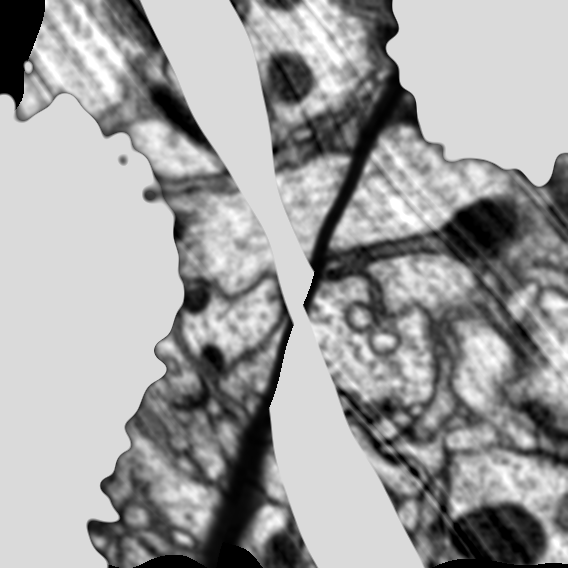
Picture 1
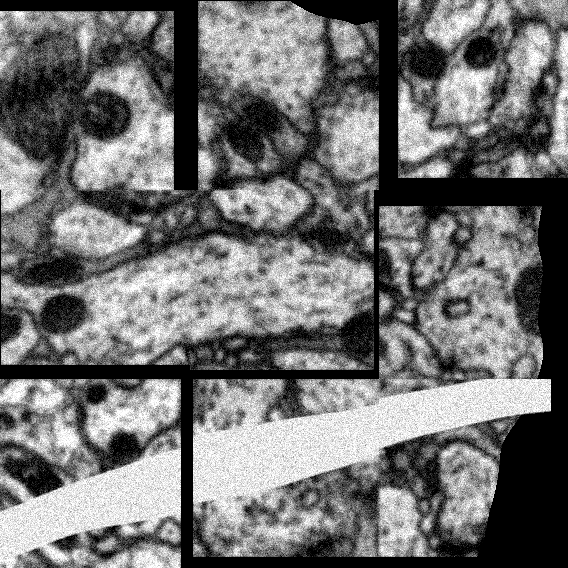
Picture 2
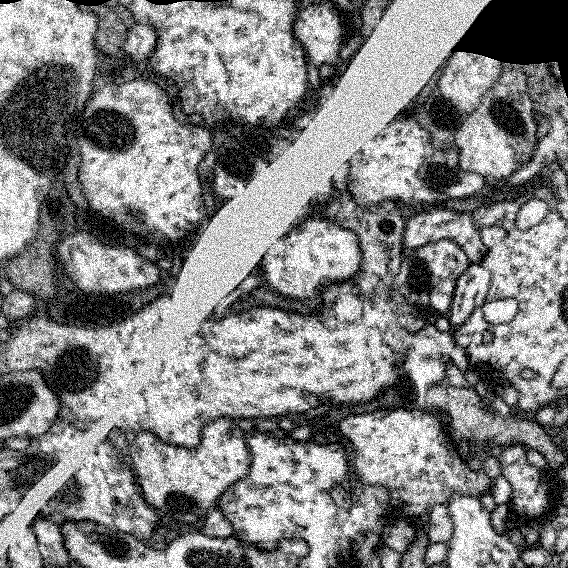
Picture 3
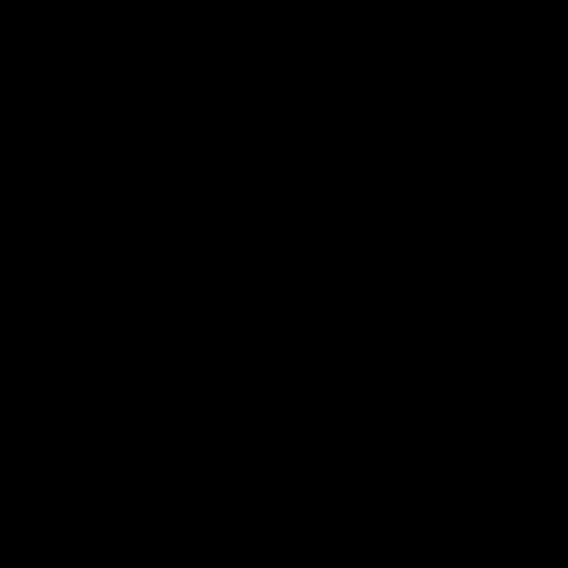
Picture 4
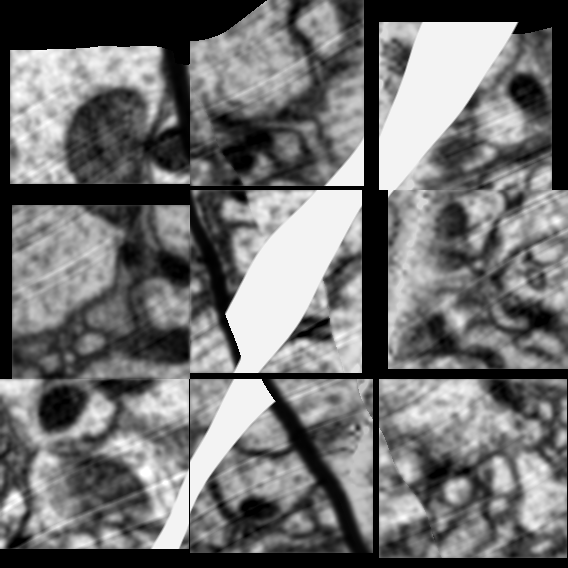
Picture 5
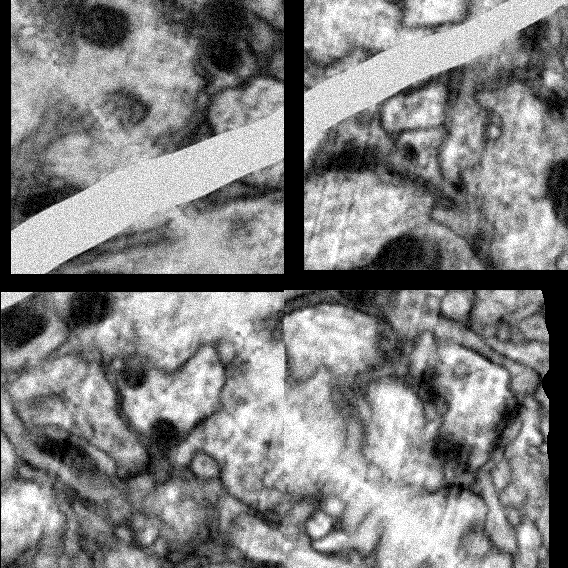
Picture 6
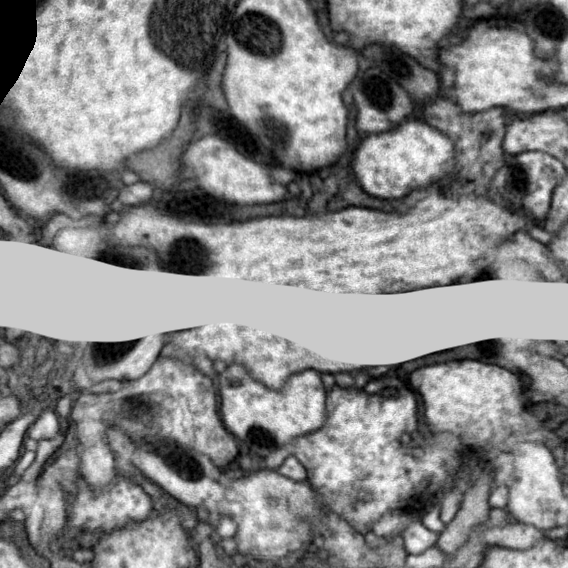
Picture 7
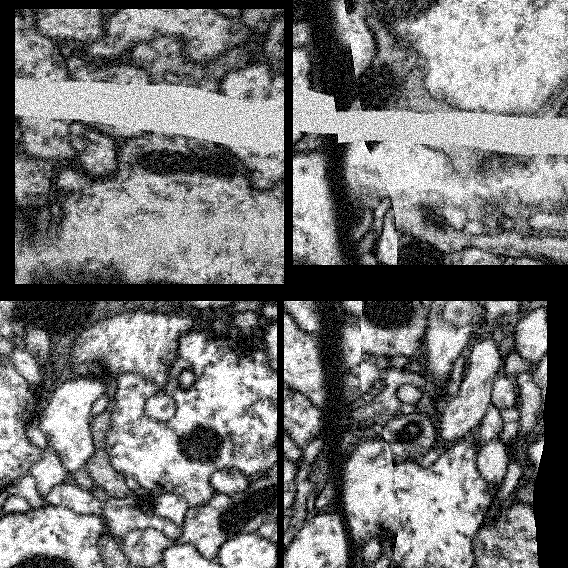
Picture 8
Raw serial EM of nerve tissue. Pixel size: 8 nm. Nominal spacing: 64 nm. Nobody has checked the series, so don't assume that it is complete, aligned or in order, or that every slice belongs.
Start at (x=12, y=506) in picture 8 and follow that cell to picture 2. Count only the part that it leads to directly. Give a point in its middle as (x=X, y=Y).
(x=393, y=532)

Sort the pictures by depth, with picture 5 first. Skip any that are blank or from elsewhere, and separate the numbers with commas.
5, 3, 7, 2, 6, 1, 8

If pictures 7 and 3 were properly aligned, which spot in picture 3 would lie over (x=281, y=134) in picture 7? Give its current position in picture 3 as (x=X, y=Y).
(x=139, y=215)

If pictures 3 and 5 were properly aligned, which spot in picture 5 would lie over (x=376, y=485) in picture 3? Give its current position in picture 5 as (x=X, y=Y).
(x=417, y=435)

